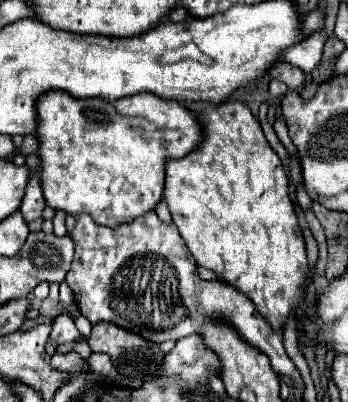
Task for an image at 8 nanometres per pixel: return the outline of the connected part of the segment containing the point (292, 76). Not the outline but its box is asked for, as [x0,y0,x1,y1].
[271,62,305,90]

